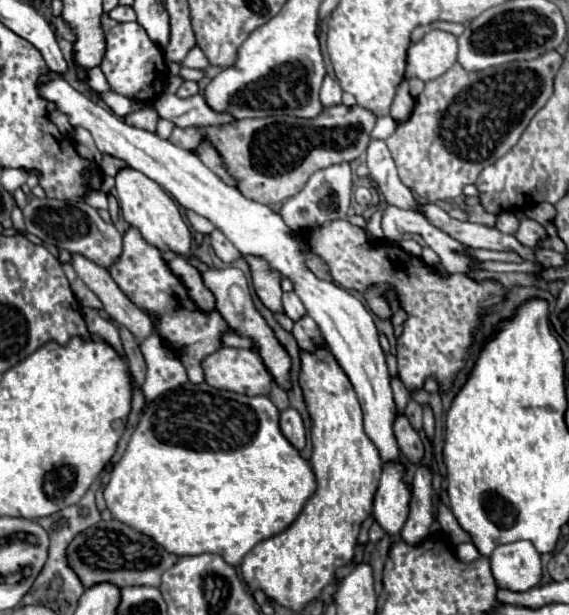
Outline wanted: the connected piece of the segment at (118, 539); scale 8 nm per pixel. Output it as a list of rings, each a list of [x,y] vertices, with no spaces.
[[[115,519],[99,521],[97,525],[79,533],[67,547],[67,565],[75,571],[85,589],[97,583],[113,583],[117,587],[127,585],[153,585],[159,587],[161,575],[177,563],[177,555],[167,553],[151,537],[131,529]]]

